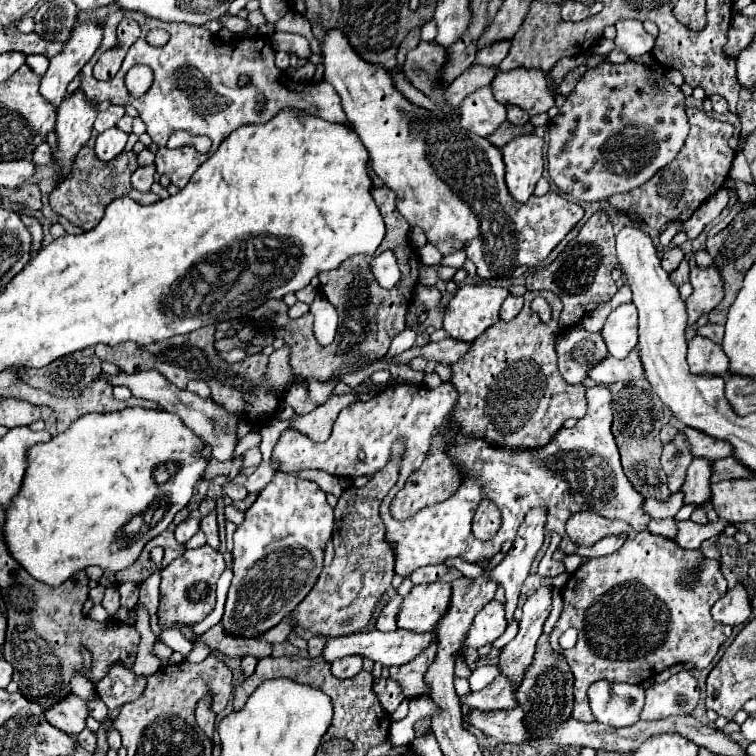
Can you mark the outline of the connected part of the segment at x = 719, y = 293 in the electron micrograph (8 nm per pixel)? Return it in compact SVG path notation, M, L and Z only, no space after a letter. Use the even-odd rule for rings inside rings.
M691 268L691 284L693 294L687 298L687 310L689 310L689 324L697 322L697 318L703 312L711 312L717 302L723 298L723 286L721 286L721 274L717 274L717 268Z

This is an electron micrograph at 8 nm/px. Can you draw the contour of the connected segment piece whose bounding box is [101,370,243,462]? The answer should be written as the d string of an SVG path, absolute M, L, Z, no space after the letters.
M145 370L145 372L135 372L135 374L127 374L127 372L119 372L115 376L109 374L101 374L111 386L125 386L131 390L131 394L135 398L143 398L143 400L153 400L157 404L161 404L165 408L165 412L173 412L177 414L183 424L187 428L191 428L203 442L211 444L213 448L213 458L217 458L219 462L229 462L233 458L233 450L237 446L237 426L243 418L231 416L223 406L219 406L213 400L205 400L189 390L181 390L173 384L169 384L169 380L165 376L161 376L155 370Z

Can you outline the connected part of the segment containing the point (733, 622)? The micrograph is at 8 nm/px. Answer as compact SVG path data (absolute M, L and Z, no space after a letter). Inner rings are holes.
M739 584L733 590L727 590L727 594L713 606L711 614L717 622L729 626L739 626L747 622L751 614L751 602L745 588Z

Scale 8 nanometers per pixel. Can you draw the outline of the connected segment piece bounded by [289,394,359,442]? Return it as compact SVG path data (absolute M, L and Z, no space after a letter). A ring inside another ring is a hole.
M357 394L331 396L317 410L313 410L313 412L309 412L305 416L297 416L295 420L291 420L289 428L305 434L313 442L325 442L329 438L329 434L331 434L331 428L333 428L333 422L335 422L339 410L345 408L345 406L349 406L355 400L359 400Z

